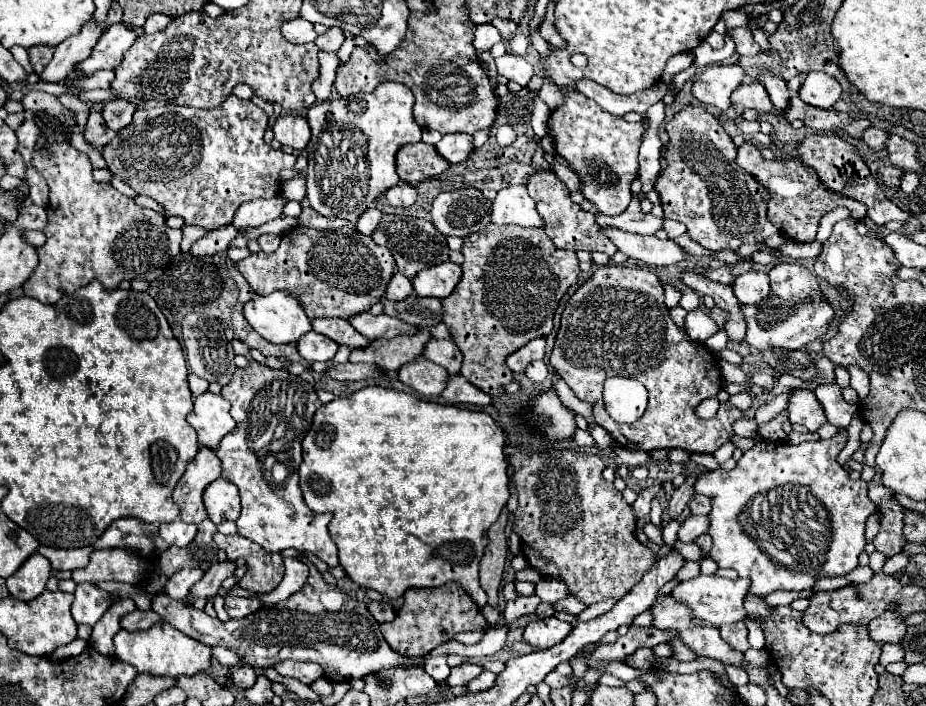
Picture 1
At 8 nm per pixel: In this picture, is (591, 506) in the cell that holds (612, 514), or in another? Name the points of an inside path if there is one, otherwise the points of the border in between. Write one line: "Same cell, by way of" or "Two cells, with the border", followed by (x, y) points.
Same cell, by way of (603, 512)

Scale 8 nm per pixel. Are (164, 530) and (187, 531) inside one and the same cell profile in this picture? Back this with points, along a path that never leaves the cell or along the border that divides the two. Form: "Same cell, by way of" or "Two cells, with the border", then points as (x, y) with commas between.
Same cell, by way of (188, 537)

